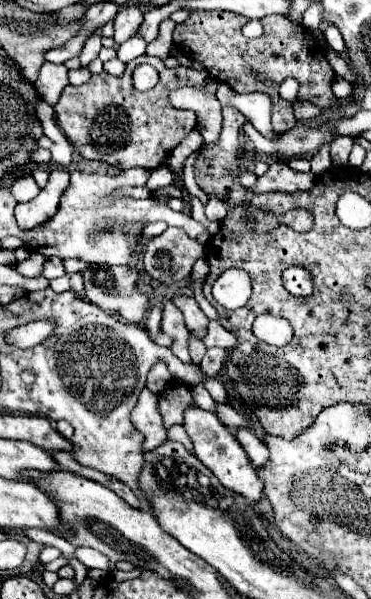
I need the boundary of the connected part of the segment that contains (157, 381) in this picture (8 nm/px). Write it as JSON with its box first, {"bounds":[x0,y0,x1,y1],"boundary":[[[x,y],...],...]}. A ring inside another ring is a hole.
{"bounds":[147,361,171,395],"boundary":[[[157,361],[147,375],[147,389],[153,391],[155,395],[161,395],[161,391],[167,387],[169,381],[171,381],[171,373],[169,373],[165,361]]]}

